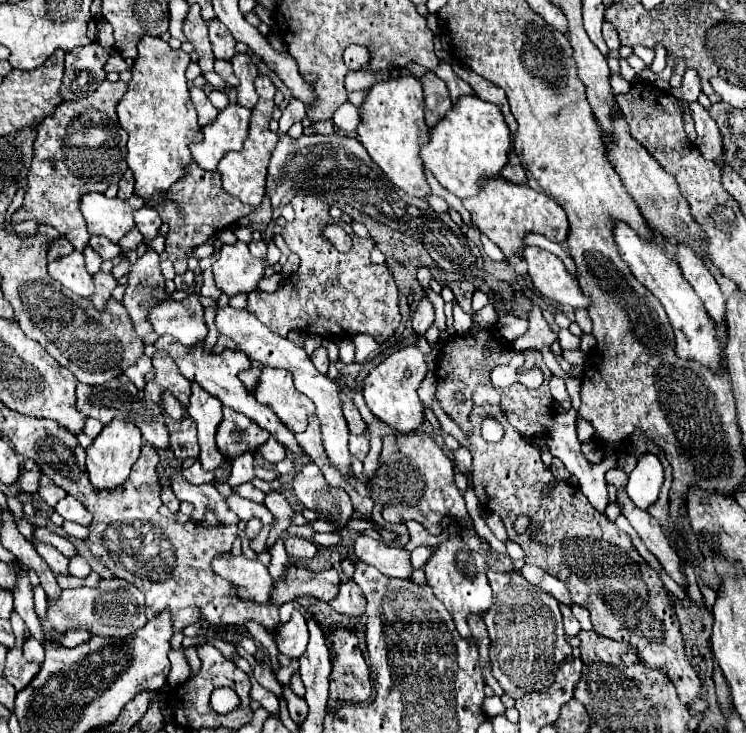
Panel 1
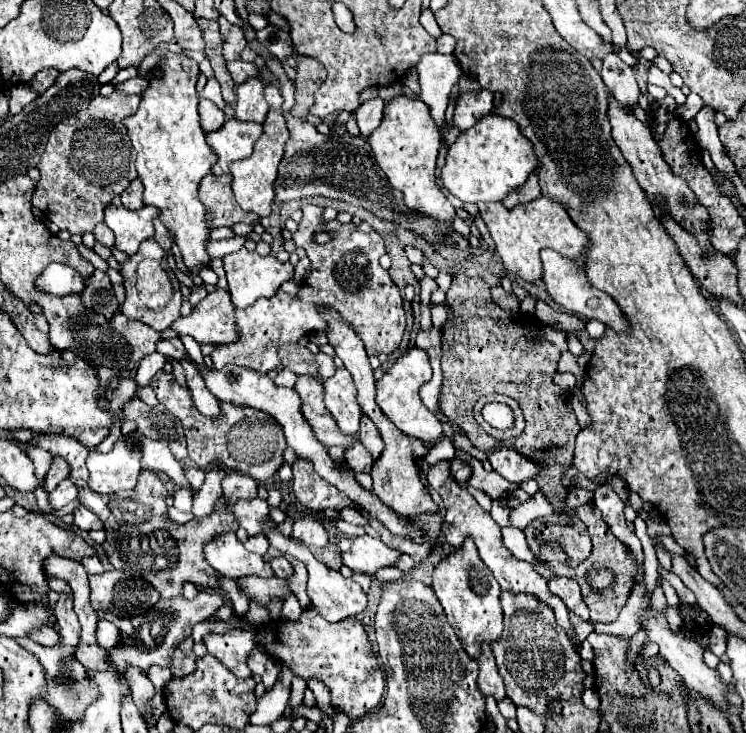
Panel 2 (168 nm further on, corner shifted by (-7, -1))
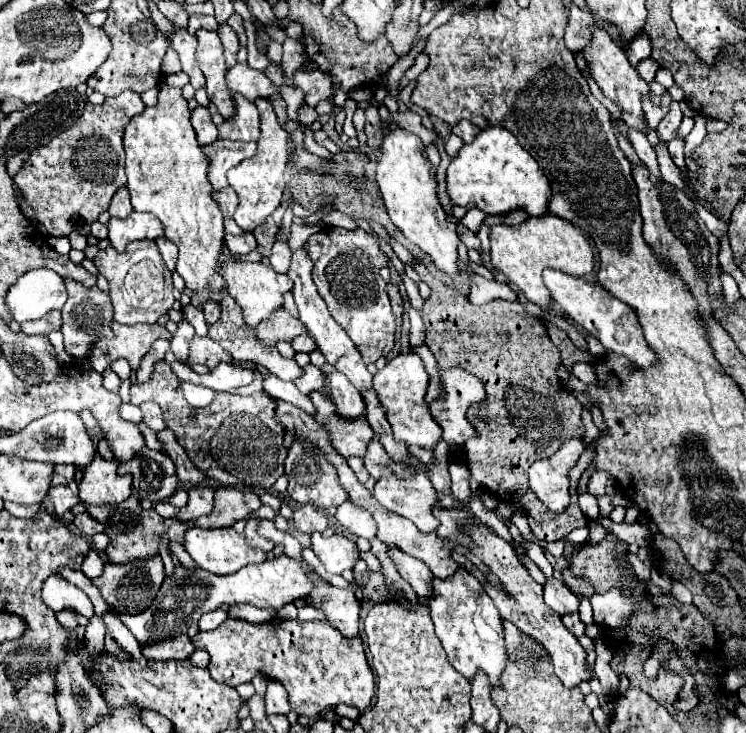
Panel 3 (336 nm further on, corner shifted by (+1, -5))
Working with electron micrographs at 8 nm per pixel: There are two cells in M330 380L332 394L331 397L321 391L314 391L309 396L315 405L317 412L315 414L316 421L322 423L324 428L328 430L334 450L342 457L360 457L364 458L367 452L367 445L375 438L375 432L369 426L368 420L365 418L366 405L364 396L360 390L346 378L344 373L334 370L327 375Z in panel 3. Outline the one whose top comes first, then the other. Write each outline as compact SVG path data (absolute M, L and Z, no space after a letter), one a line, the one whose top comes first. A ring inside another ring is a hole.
M334 370L327 375L330 380L332 394L331 399L334 400L337 411L346 418L355 418L365 416L366 405L364 396L360 390L346 378L344 373Z
M314 391L309 396L317 412L316 421L328 430L334 450L342 457L364 458L367 445L375 438L375 432L369 426L365 416L346 418L337 411L334 400L321 391Z

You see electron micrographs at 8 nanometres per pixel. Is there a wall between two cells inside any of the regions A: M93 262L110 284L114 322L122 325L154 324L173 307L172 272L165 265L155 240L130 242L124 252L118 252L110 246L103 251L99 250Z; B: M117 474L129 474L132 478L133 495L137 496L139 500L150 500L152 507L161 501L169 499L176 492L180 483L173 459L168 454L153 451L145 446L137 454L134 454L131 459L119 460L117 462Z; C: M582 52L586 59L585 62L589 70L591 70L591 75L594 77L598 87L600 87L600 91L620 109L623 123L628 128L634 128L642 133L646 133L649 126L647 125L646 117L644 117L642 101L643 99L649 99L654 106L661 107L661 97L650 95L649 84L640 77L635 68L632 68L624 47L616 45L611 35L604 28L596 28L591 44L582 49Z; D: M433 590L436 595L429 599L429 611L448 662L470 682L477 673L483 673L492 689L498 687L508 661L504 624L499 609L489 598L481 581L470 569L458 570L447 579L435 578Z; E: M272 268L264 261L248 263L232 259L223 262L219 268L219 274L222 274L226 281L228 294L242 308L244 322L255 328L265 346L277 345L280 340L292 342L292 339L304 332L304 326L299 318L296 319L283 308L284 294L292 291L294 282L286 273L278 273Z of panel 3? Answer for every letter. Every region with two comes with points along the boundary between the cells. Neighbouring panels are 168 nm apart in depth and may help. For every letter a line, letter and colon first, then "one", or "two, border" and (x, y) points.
A: one
B: one
C: one
D: one
E: two, border (282, 308), (275, 310), (255, 328)

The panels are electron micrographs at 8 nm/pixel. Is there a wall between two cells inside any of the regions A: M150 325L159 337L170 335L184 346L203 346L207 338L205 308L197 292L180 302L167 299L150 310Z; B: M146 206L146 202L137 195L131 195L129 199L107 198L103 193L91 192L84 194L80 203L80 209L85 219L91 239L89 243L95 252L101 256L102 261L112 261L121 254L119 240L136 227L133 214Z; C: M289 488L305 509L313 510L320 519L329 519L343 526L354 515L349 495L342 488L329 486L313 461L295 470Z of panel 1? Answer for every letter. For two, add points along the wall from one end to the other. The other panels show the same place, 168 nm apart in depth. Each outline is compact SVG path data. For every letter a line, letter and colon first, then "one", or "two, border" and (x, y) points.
A: one
B: two, border (92, 235), (105, 235), (117, 244)
C: one

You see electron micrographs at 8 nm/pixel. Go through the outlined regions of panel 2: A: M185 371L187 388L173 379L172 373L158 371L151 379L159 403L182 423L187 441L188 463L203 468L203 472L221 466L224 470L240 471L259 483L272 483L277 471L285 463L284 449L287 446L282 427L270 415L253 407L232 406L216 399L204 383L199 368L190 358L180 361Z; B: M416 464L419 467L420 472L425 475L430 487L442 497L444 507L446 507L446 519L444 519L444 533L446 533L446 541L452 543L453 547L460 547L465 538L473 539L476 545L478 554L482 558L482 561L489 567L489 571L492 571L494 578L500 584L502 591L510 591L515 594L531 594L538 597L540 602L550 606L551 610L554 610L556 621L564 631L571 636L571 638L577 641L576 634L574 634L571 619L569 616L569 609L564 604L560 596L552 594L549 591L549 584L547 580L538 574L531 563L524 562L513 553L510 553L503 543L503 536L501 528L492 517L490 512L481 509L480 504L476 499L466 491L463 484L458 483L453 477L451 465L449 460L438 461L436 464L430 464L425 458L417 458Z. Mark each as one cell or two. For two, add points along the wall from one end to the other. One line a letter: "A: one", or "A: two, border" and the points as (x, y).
A: two, border (187, 387), (193, 405), (201, 414), (217, 416), (221, 402)
B: one

